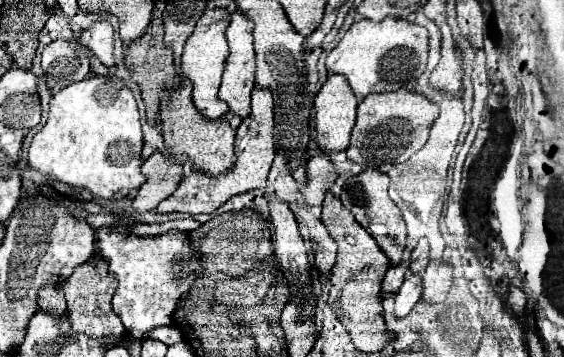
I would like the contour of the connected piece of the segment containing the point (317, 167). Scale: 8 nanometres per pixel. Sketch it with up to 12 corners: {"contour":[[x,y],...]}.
{"contour":[[326,153],[308,161],[300,189],[308,205],[320,205],[338,173]]}

